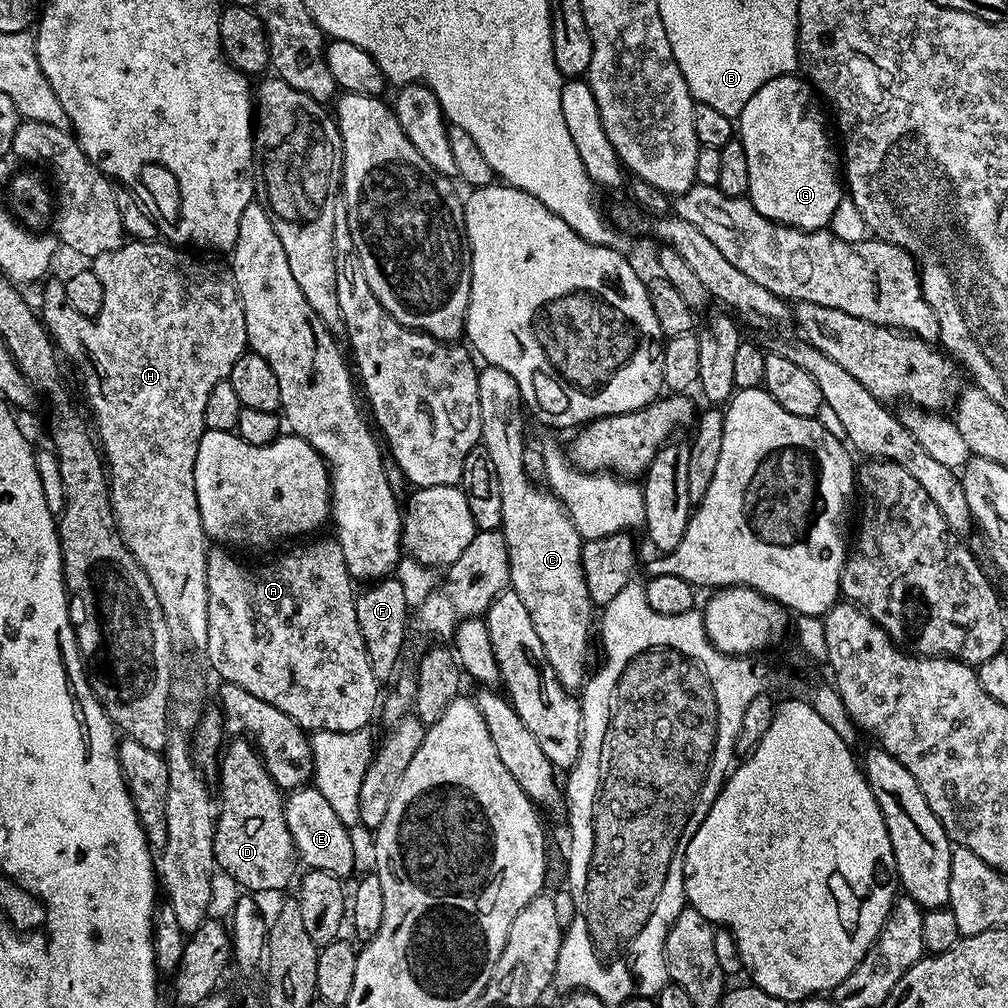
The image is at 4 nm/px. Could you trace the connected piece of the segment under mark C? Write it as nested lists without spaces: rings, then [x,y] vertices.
[[[491,366],[481,367],[479,374],[480,444],[486,450],[486,454],[490,454],[490,462],[494,465],[494,474],[498,474],[498,486],[502,493],[502,522],[499,530],[504,533],[506,550],[509,551],[510,588],[518,594],[518,598],[522,598],[526,610],[530,610],[530,622],[534,622],[534,630],[538,638],[542,638],[542,650],[546,650],[546,658],[554,668],[558,682],[562,682],[562,686],[568,692],[576,694],[586,683],[586,673],[589,671],[588,631],[591,628],[593,631],[594,628],[594,616],[592,620],[594,605],[586,590],[580,561],[582,537],[565,512],[563,504],[552,495],[551,491],[545,490],[541,485],[530,483],[522,470],[522,454],[526,447],[525,417],[522,415],[520,391],[514,378],[510,378],[506,370]]]

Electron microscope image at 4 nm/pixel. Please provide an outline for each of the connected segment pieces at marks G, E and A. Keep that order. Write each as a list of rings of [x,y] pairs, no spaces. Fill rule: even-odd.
[[[789,74],[774,78],[762,85],[754,94],[754,98],[750,98],[750,102],[746,102],[746,106],[740,111],[738,117],[738,139],[746,150],[746,167],[750,173],[746,198],[754,206],[754,210],[758,210],[758,214],[762,214],[762,218],[772,221],[773,224],[790,224],[804,232],[819,232],[827,229],[834,218],[834,210],[838,210],[838,202],[842,199],[842,164],[838,159],[837,149],[836,152],[832,149],[832,140],[828,137],[828,128],[824,125],[824,112],[820,109],[819,103],[821,104],[821,101],[807,79],[796,74]]]
[[[315,786],[291,789],[284,802],[284,817],[290,830],[290,838],[296,847],[299,863],[305,869],[315,870],[337,878],[345,878],[356,864],[356,848],[352,845],[349,825],[344,824],[334,814],[334,809]]]
[[[328,538],[328,540],[316,540],[313,544],[304,544],[301,548],[296,548],[293,552],[288,552],[285,556],[280,556],[277,560],[272,560],[269,564],[260,564],[257,568],[251,568],[248,564],[243,564],[240,560],[235,560],[231,556],[229,549],[224,546],[212,546],[208,550],[208,561],[206,562],[206,590],[208,591],[208,629],[206,630],[206,642],[203,646],[203,651],[208,652],[208,660],[212,663],[212,668],[221,677],[219,678],[223,683],[233,684],[234,686],[242,686],[242,690],[250,690],[250,694],[254,694],[254,698],[262,698],[262,702],[270,702],[270,706],[278,706],[278,710],[282,710],[282,714],[290,714],[290,718],[294,718],[294,722],[298,722],[300,727],[312,732],[358,732],[367,729],[368,723],[372,720],[372,711],[374,713],[378,708],[378,701],[382,696],[382,684],[374,678],[374,670],[370,670],[370,658],[366,654],[366,646],[362,642],[362,630],[358,626],[358,618],[356,617],[356,598],[357,593],[352,592],[354,581],[348,567],[346,566],[346,558],[342,554],[342,546],[335,540],[335,538]]]

